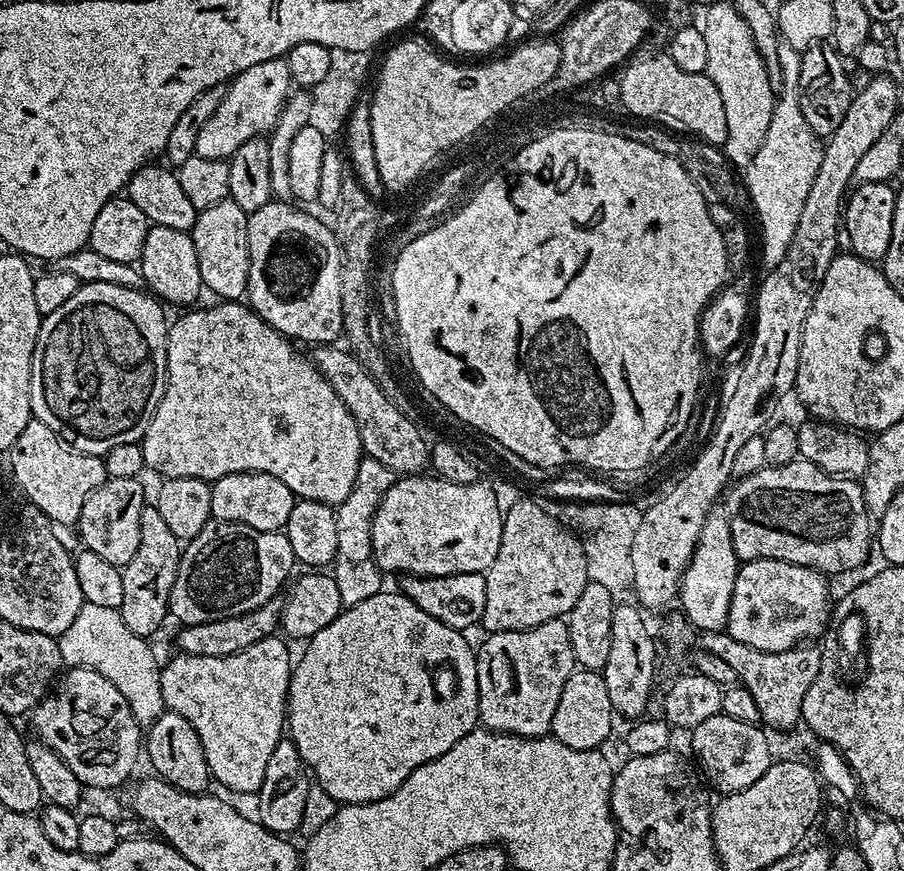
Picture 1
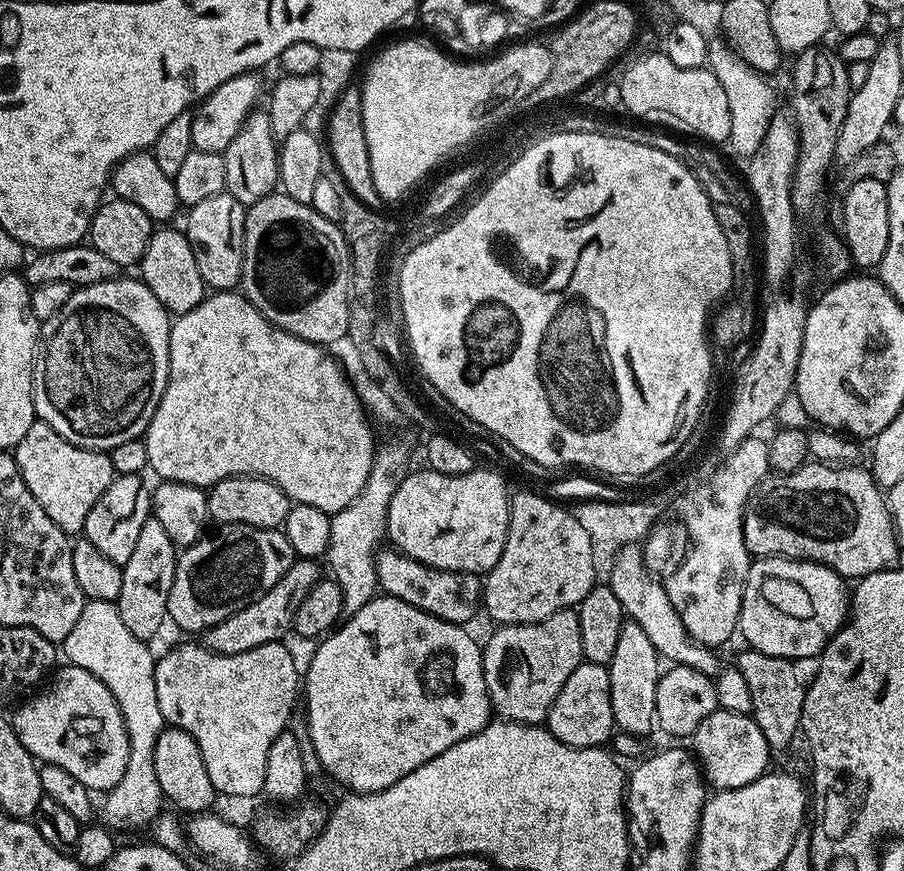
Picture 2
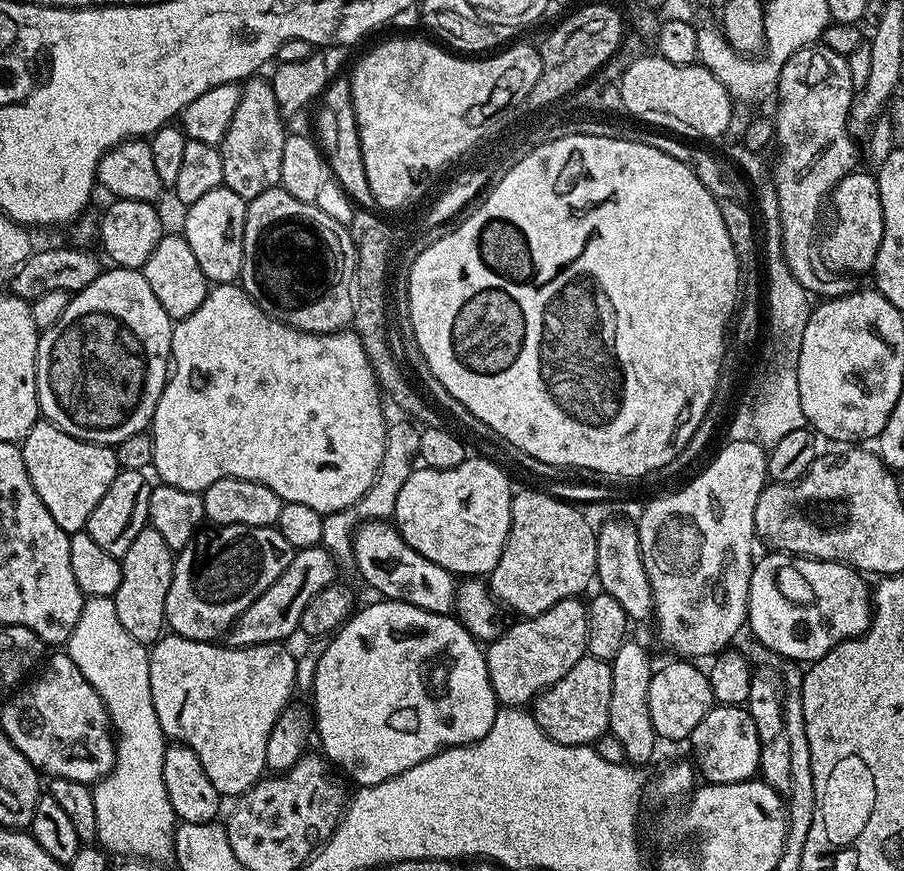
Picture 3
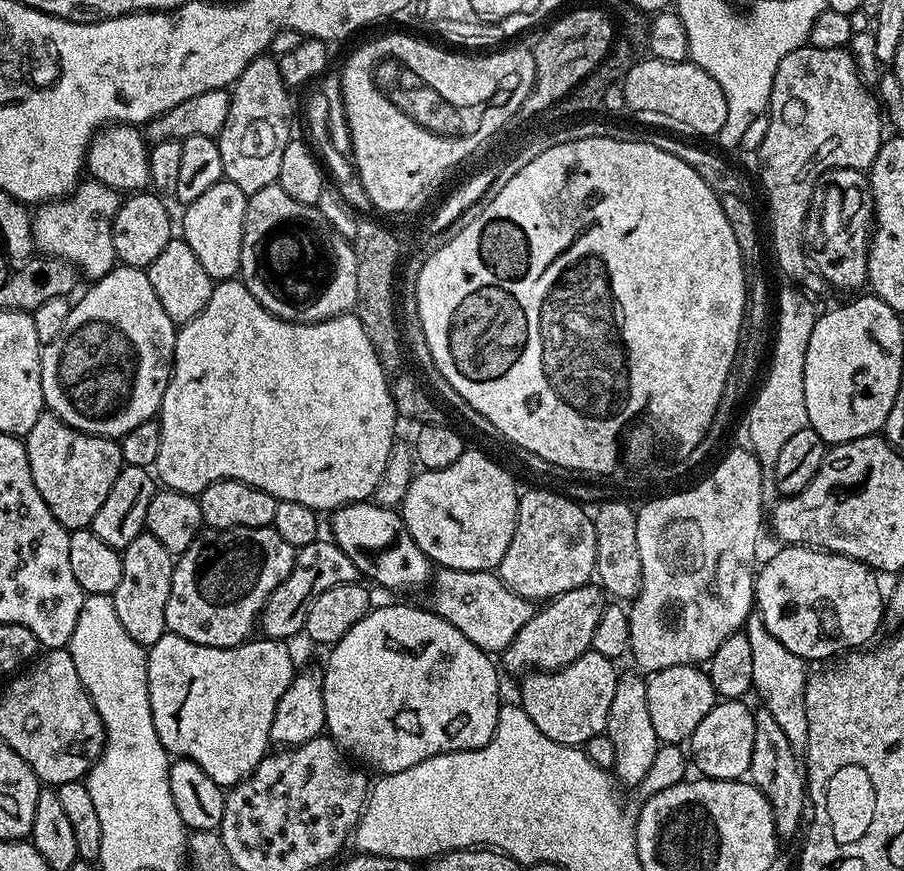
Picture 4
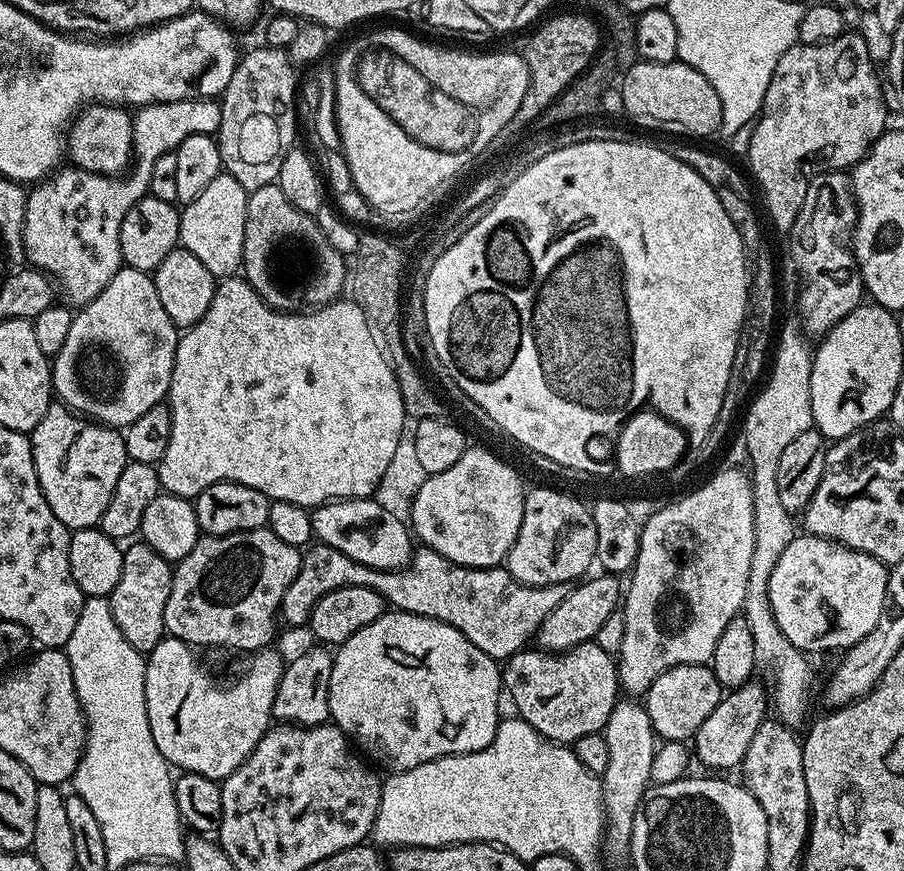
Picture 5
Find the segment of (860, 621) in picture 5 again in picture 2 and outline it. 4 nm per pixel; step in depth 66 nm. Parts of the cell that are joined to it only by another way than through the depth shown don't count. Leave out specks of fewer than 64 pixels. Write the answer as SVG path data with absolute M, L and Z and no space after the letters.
M765 556L749 563L742 594L739 635L753 652L801 662L819 657L850 616L850 588L845 577L811 560Z

